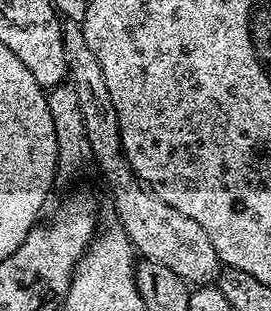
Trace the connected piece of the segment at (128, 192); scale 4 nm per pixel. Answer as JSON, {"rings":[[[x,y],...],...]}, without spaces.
{"rings":[[[66,19],[62,22],[61,32],[63,57],[67,57],[69,70],[67,79],[75,89],[75,98],[83,113],[83,126],[87,128],[87,145],[91,145],[92,162],[97,162],[97,167],[109,186],[113,211],[117,214],[116,222],[127,233],[127,237],[133,242],[134,252],[142,260],[167,265],[171,273],[190,285],[212,284],[219,271],[219,260],[215,245],[211,245],[211,237],[207,237],[207,233],[203,233],[203,228],[197,222],[191,221],[191,217],[171,209],[167,201],[154,195],[134,174],[123,153],[119,137],[119,117],[115,113],[114,103],[111,102],[107,81],[103,81],[103,69],[99,69],[99,61],[95,58],[95,53],[91,53],[87,37],[83,37],[81,25]]]}

